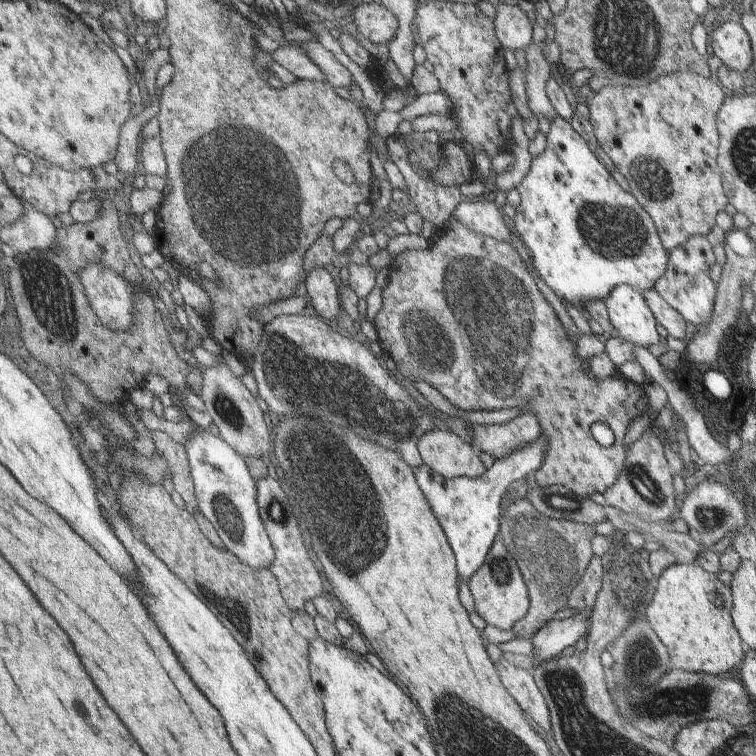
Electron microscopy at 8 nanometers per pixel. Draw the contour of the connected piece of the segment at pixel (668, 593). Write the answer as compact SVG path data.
M673 563L658 576L643 616L666 646L673 668L719 675L737 668L744 657L742 637L731 624L731 601L729 590L713 573L694 563Z

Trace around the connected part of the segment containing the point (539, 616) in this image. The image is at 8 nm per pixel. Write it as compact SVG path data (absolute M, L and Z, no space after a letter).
M514 496L506 501L505 515L503 517L503 547L509 555L515 557L515 565L519 570L521 579L527 590L529 590L529 610L525 612L525 616L519 620L512 628L514 638L531 639L533 634L537 632L545 623L554 620L557 611L563 608L569 591L578 583L580 576L584 574L586 565L592 557L591 540L595 537L596 532L594 525L586 525L566 519L549 519L543 520L543 517L537 514L535 508L527 500L527 498L519 498Z

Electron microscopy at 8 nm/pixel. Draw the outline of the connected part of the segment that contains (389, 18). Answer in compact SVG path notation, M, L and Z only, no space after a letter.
M360 2L353 10L352 21L356 33L373 44L387 44L397 30L395 17L380 3Z

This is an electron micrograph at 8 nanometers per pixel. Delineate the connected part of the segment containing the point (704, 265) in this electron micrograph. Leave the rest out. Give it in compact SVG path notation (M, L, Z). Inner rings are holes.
M691 237L683 246L671 250L666 272L655 280L652 287L668 306L681 314L685 323L689 322L696 328L716 318L713 316L713 308L715 302L719 302L715 300L719 281L715 282L715 274L711 274L711 270L715 270L715 263L719 262L720 251L710 246L705 237Z

